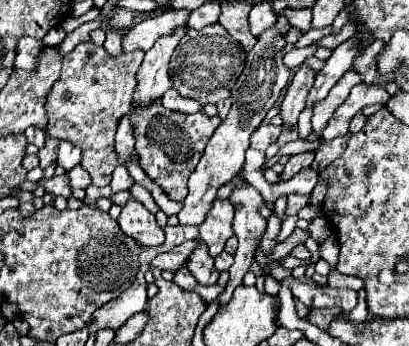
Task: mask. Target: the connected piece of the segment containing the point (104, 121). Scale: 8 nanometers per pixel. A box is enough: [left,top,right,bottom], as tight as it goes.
[45,42,143,186]

